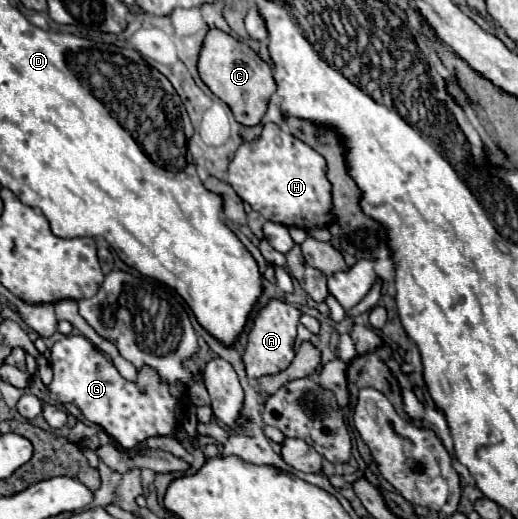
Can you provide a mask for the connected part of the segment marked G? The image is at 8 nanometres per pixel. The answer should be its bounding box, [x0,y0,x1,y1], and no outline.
[49,334,185,450]

